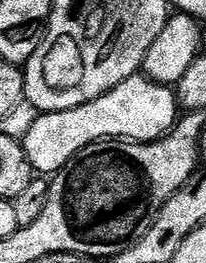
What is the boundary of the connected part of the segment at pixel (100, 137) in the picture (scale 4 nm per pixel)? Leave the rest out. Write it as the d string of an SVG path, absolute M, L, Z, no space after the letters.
M138 73L115 85L115 89L103 93L98 99L87 101L75 109L38 114L35 125L31 125L24 137L23 146L34 172L49 177L66 167L87 145L102 141L154 143L177 124L178 118L174 88L154 83Z

